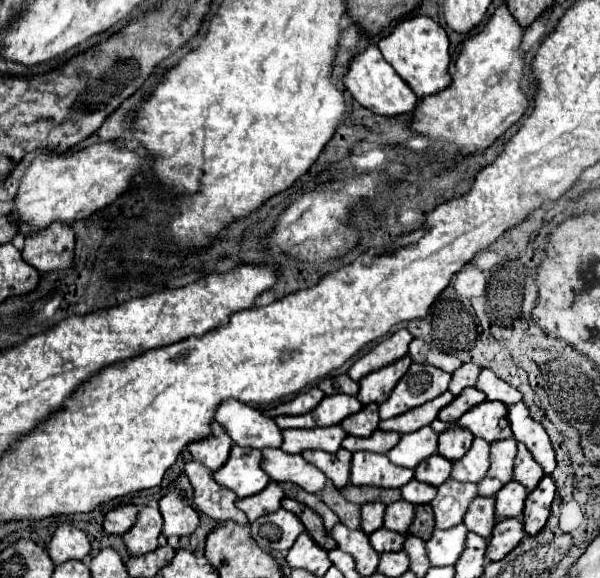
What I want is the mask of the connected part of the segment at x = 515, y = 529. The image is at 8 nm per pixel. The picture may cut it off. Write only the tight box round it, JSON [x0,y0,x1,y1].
[485,519,525,561]

